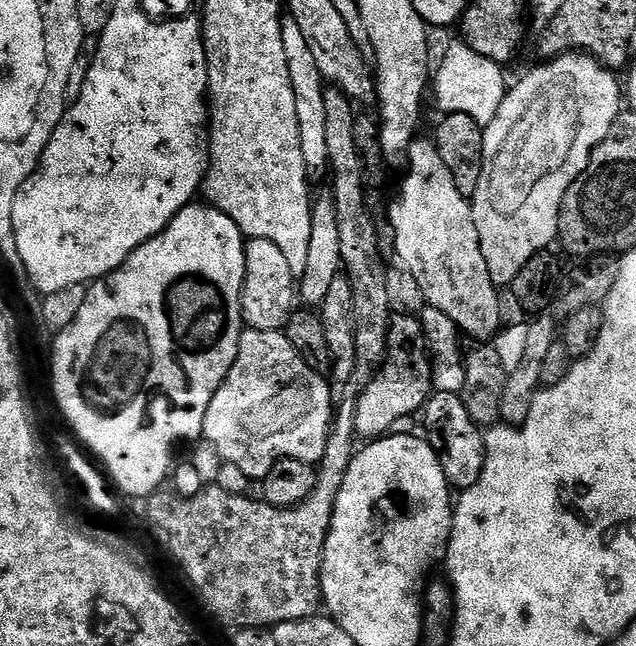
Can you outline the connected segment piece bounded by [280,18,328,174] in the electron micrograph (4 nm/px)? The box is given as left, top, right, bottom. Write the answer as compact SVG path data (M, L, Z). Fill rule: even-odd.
M291 18L281 19L282 47L286 50L286 66L290 66L290 82L294 86L294 106L298 110L298 138L302 138L302 158L306 158L309 173L325 171L328 168L328 151L326 150L326 102L324 89L326 81L314 62L314 54L302 35L298 22Z

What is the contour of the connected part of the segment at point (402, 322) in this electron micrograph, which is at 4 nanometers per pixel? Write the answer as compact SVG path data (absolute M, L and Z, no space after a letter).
M393 315L388 324L388 349L384 363L375 369L368 384L357 395L354 426L361 441L379 440L391 433L399 420L421 411L428 403L432 387L432 362L428 355L428 343L424 341L424 328L415 315Z

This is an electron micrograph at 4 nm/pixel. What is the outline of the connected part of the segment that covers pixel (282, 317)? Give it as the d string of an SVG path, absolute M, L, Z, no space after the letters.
M266 238L248 240L244 245L244 253L246 254L246 274L244 275L244 289L240 295L240 313L244 315L245 325L259 332L281 331L294 311L292 303L296 304L298 300L298 277L290 270L290 265L286 262L282 250L278 250L274 242L266 242Z

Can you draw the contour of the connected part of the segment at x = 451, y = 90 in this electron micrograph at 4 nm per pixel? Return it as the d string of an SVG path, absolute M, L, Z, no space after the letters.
M455 42L444 52L440 65L435 65L434 79L430 84L430 92L436 95L436 104L441 113L470 114L474 122L487 126L498 114L498 106L502 106L506 83L504 84L505 69L499 64L490 62L490 58L482 58L482 54L474 54L470 46Z

